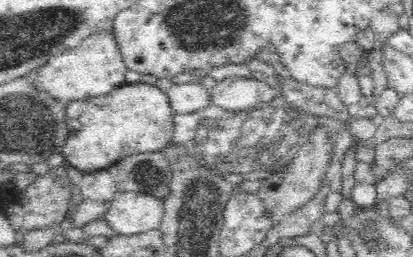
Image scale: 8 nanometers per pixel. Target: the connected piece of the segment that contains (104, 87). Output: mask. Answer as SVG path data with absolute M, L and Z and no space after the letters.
M109 28L87 36L79 46L71 48L67 54L51 58L43 68L39 68L39 82L44 89L53 92L55 97L67 102L88 96L107 94L125 83L129 65L125 60L122 48L119 47L117 31Z

